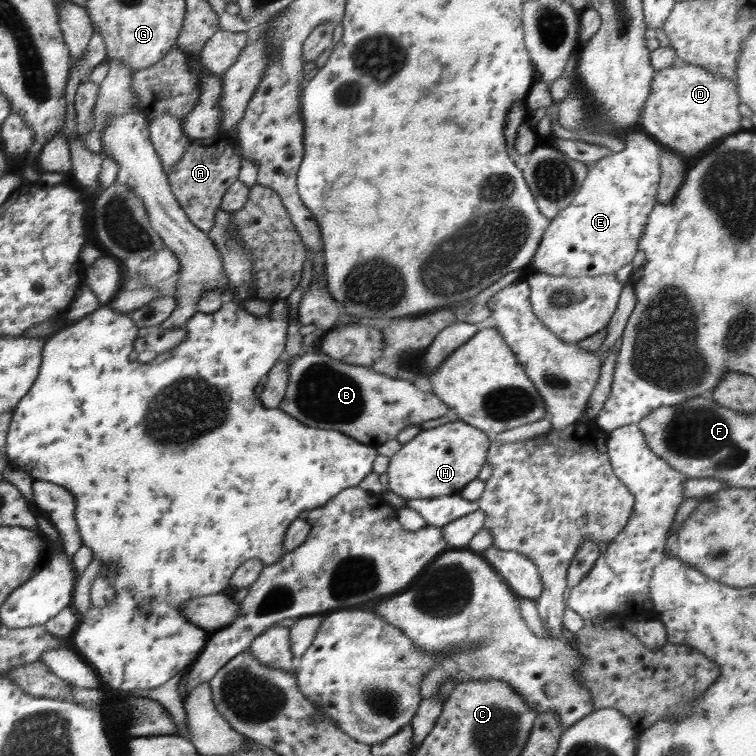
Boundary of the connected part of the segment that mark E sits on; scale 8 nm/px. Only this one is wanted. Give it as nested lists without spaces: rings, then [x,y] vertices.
[[[636,131],[625,136],[623,151],[597,160],[589,165],[583,185],[573,201],[551,218],[542,242],[531,260],[529,271],[545,272],[556,276],[600,276],[612,274],[630,264],[639,251],[638,243],[642,239],[648,215],[657,202],[657,190],[661,177],[659,154],[661,145],[648,133]]]

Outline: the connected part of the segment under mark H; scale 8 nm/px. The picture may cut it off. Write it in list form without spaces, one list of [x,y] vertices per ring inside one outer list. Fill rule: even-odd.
[[[460,420],[420,431],[389,458],[388,486],[404,499],[460,495],[486,463],[491,439],[490,434]]]

